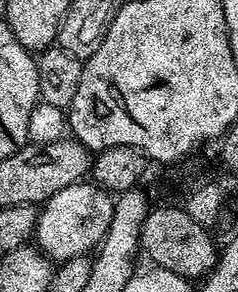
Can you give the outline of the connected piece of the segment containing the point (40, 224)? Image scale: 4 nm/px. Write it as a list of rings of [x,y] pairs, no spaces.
[[[80,180],[69,184],[69,188],[61,188],[61,192],[49,196],[49,200],[42,203],[39,210],[39,219],[35,225],[34,237],[38,249],[48,259],[54,260],[59,264],[69,261],[73,256],[90,255],[103,241],[106,233],[109,232],[110,222],[113,220],[114,204],[115,198],[104,190],[102,186],[91,180]]]

